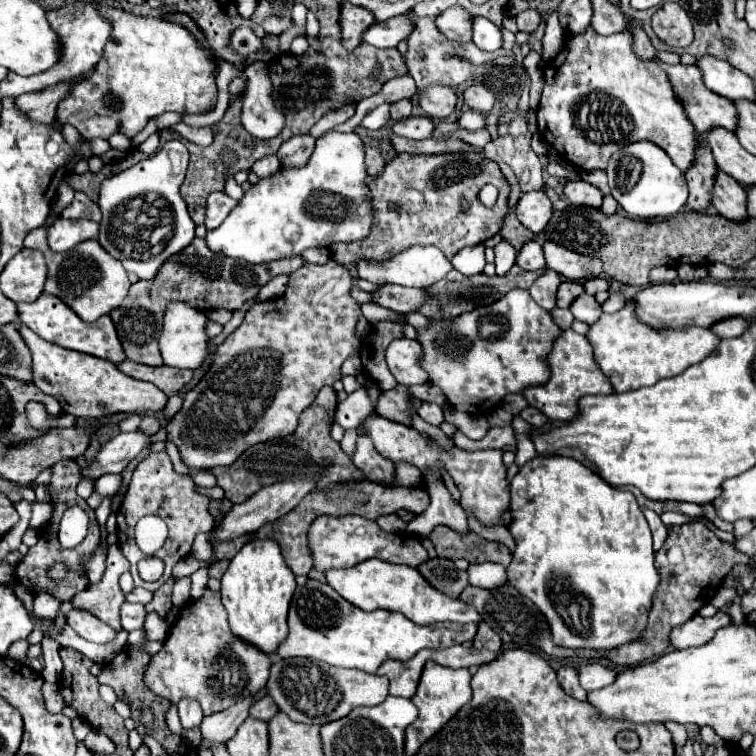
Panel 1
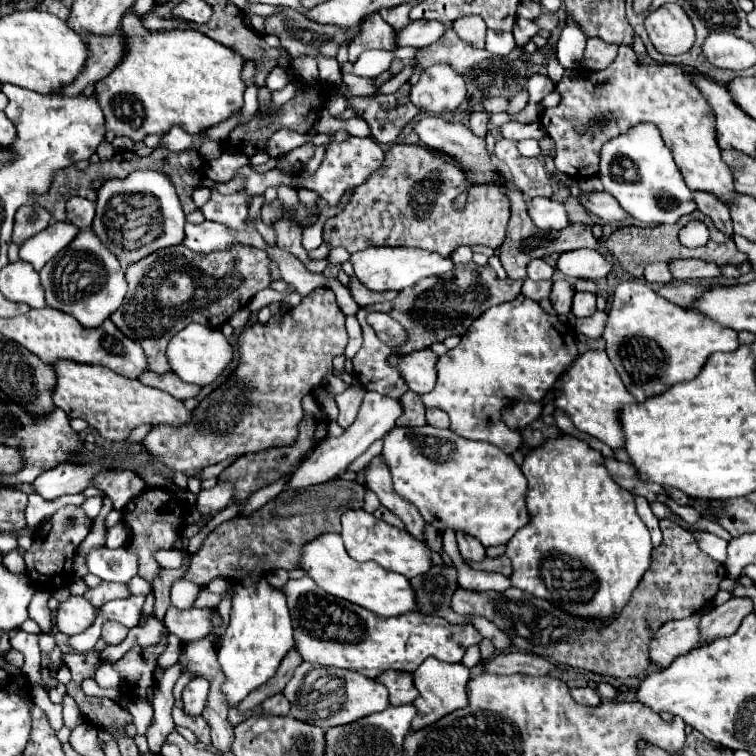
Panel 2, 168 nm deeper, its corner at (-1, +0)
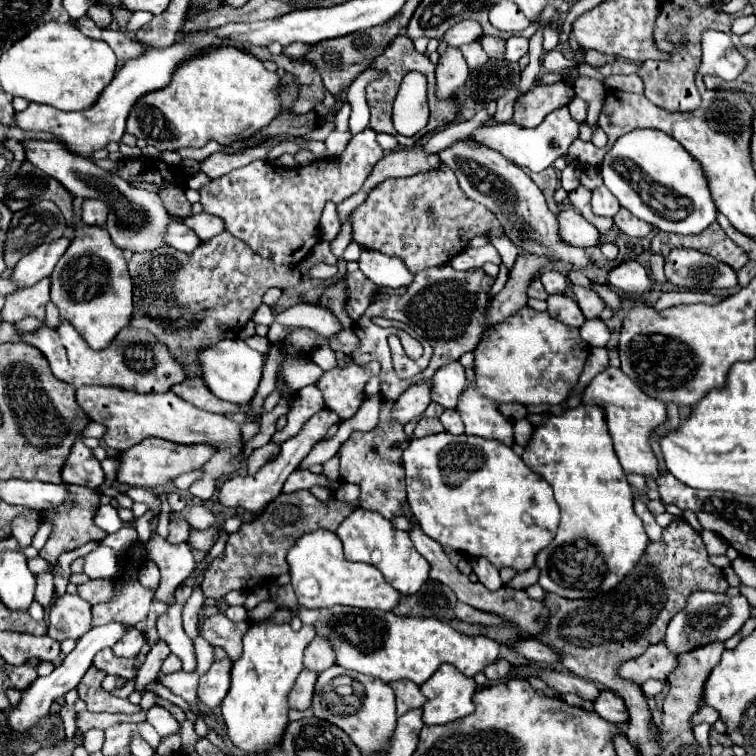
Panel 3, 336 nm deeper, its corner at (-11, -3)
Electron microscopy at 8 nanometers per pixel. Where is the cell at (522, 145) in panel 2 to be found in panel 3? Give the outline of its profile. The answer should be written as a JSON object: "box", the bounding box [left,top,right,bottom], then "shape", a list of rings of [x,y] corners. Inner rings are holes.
{"box":[470,121,578,173],"shape":[[[542,121],[534,129],[526,129],[516,123],[492,123],[492,125],[478,127],[470,137],[480,145],[488,145],[490,149],[496,149],[508,161],[514,161],[520,167],[528,167],[534,173],[540,173],[546,167],[550,167],[556,157],[566,155],[568,145],[572,143],[572,139],[578,137],[578,123],[576,121]]]}

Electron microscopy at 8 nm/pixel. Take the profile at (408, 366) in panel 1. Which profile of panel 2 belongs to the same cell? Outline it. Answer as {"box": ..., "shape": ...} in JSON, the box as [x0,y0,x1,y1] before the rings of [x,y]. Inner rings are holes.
{"box":[390,350,438,394],"shape":[[[432,350],[412,352],[408,356],[390,356],[390,364],[400,370],[408,388],[416,394],[426,394],[436,384],[438,354]]]}

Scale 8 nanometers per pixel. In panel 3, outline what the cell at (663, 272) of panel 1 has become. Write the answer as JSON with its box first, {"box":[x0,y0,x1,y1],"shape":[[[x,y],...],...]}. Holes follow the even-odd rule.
{"box":[650,255,668,283],"shape":[[[652,255],[652,257],[650,257],[650,267],[652,267],[652,277],[654,277],[658,283],[666,283],[666,281],[668,281],[668,279],[664,277],[664,257]]]}

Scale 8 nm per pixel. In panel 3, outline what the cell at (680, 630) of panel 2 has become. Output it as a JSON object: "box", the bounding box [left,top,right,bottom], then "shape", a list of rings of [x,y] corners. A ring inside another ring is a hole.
{"box":[620,641,678,683],"shape":[[[664,641],[654,643],[646,649],[644,655],[632,659],[620,667],[620,675],[626,675],[630,681],[644,683],[648,679],[666,681],[666,677],[676,669],[678,655],[672,653]]]}

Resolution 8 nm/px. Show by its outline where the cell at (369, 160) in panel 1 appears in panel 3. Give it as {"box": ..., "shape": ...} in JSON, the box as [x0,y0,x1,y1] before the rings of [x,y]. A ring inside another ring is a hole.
{"box":[200,127,384,265],"shape":[[[366,127],[364,131],[356,133],[350,139],[348,147],[338,159],[318,159],[312,165],[290,167],[290,169],[284,169],[280,165],[270,165],[266,161],[252,161],[240,169],[232,169],[230,173],[214,179],[210,185],[204,185],[200,189],[200,203],[206,213],[218,215],[224,219],[228,233],[248,243],[262,257],[268,257],[278,265],[296,265],[320,241],[318,223],[320,223],[320,215],[326,201],[334,201],[338,205],[350,195],[358,193],[366,177],[372,173],[372,167],[382,159],[382,155],[384,151],[376,143],[376,131]]]}

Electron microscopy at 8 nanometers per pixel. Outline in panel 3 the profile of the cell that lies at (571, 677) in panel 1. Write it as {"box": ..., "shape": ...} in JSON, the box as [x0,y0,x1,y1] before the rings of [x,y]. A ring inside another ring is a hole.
{"box":[592,689,626,723],"shape":[[[604,689],[600,691],[600,695],[592,701],[592,707],[594,711],[602,717],[602,719],[608,719],[612,723],[626,723],[626,709],[624,709],[624,703],[620,701],[620,697],[616,697],[612,691]]]}

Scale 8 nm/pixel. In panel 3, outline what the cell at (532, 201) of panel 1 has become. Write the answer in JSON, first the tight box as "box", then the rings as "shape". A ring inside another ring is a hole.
{"box":[556,209,598,247],"shape":[[[562,209],[556,215],[556,219],[560,227],[560,237],[566,243],[574,247],[592,247],[598,243],[598,229],[592,223],[588,223],[576,209]]]}

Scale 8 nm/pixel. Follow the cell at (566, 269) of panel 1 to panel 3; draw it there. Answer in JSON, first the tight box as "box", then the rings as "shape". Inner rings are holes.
{"box":[608,261,650,297],"shape":[[[622,261],[608,271],[608,285],[640,297],[650,289],[650,279],[646,275],[646,269],[638,261]]]}

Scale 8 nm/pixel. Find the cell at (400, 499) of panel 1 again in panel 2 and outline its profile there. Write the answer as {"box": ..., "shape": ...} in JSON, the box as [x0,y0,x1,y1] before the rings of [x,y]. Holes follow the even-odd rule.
{"box":[184,478,364,586],"shape":[[[342,478],[308,488],[286,490],[252,514],[236,516],[214,528],[202,550],[192,554],[192,564],[184,578],[198,586],[208,586],[218,576],[238,584],[248,574],[266,574],[278,568],[288,572],[296,570],[304,542],[326,532],[340,532],[340,516],[348,508],[362,508],[364,492],[364,486],[358,482]]]}

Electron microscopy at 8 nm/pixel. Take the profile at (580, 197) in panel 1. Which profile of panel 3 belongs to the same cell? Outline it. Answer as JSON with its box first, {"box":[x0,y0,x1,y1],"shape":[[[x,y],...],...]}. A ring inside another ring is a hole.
{"box":[614,207,652,237],"shape":[[[624,207],[614,215],[614,225],[630,237],[644,237],[652,231],[652,225],[648,225],[646,221],[640,221],[632,213],[628,213],[628,209],[624,209]]]}

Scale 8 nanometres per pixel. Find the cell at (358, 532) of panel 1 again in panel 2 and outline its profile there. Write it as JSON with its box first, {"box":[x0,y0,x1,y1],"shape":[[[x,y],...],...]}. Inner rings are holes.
{"box":[340,508,432,578],"shape":[[[362,508],[346,510],[342,514],[342,532],[340,534],[344,538],[346,552],[358,562],[372,560],[372,562],[380,564],[384,570],[402,574],[406,578],[414,578],[414,576],[424,574],[426,570],[432,568],[432,564],[430,564],[430,548],[424,546],[424,542],[412,538],[410,534],[406,534],[406,530],[394,528],[394,526],[386,524],[384,520],[374,518],[372,514],[364,512]]]}

